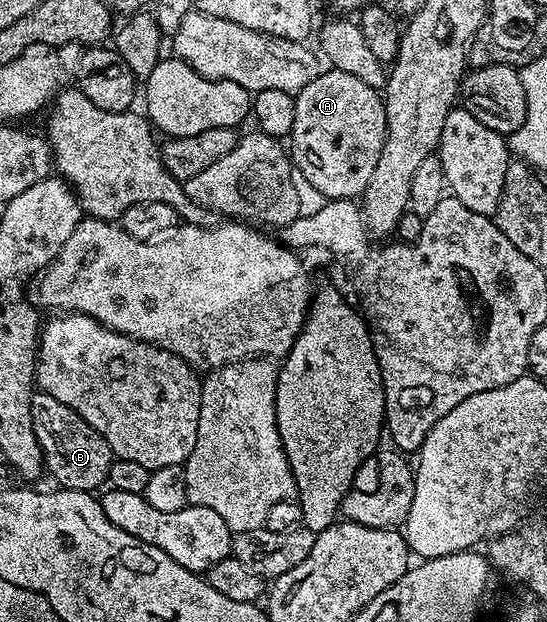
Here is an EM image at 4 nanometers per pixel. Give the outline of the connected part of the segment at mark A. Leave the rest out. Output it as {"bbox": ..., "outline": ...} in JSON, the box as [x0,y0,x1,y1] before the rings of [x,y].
{"bbox":[287,67,387,200],"outline":[[[332,67],[326,71],[318,71],[313,80],[295,94],[295,126],[289,131],[287,148],[300,179],[305,179],[321,198],[352,200],[364,192],[367,182],[371,182],[371,173],[379,162],[387,130],[385,101],[380,91],[367,86],[362,79],[355,78],[355,75]]]}

